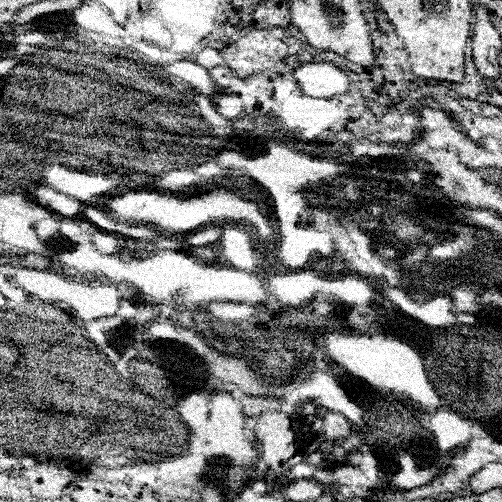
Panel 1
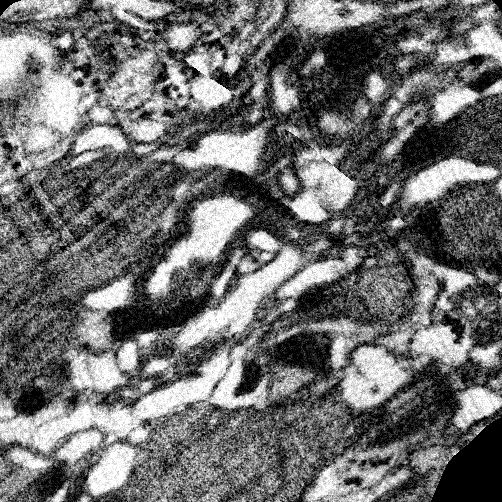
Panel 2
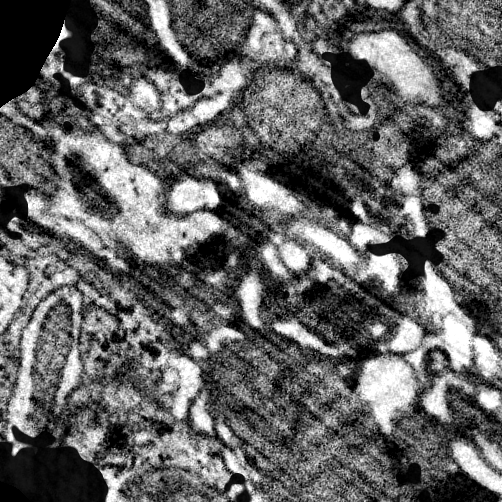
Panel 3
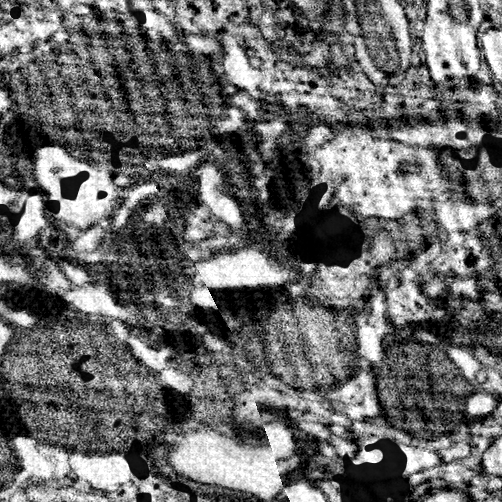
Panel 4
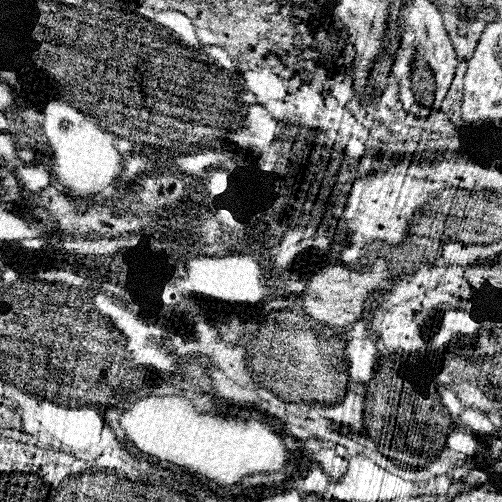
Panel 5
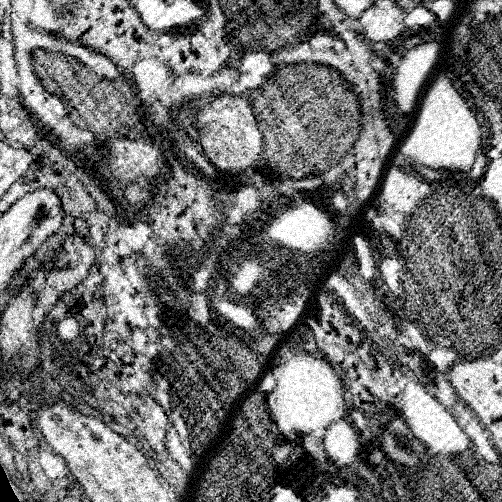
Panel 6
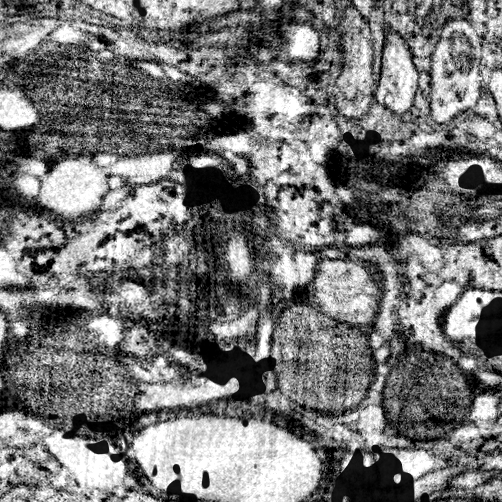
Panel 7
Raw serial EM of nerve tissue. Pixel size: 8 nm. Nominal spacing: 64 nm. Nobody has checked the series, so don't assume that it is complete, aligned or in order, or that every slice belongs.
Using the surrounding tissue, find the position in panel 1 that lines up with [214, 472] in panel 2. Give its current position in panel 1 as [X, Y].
[37, 382]

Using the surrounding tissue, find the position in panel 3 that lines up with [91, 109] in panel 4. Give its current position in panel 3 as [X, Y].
[333, 450]

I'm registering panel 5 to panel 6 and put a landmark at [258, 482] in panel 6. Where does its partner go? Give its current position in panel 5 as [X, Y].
[56, 59]

